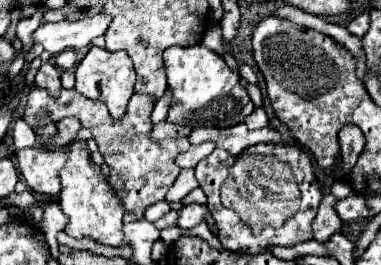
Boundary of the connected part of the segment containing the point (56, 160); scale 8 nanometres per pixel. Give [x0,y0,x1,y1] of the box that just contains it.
[16,147,66,197]

